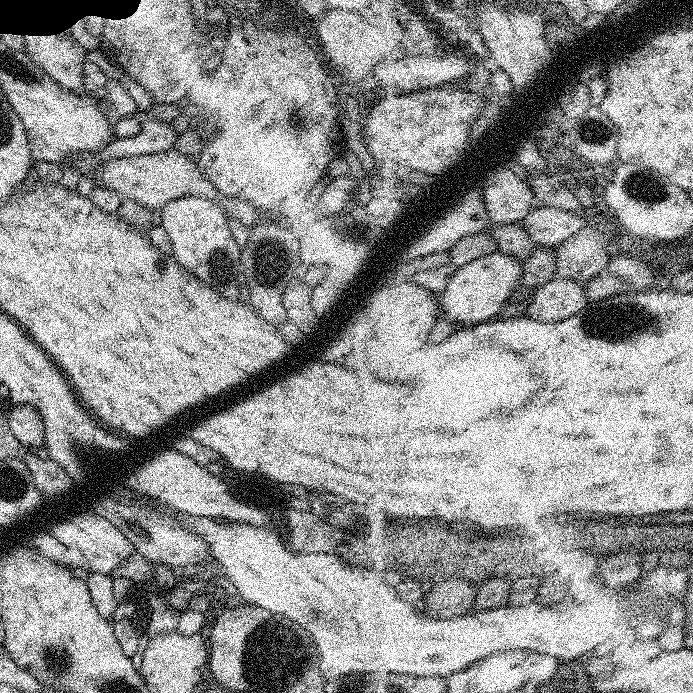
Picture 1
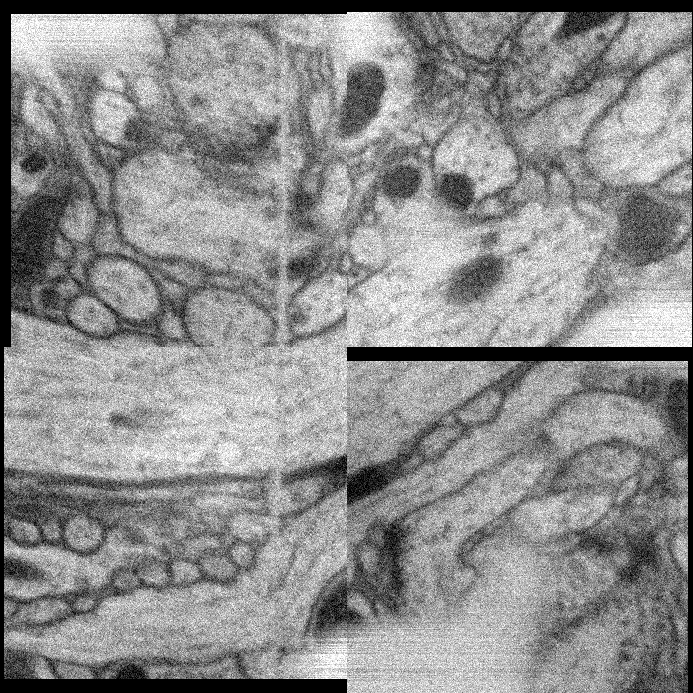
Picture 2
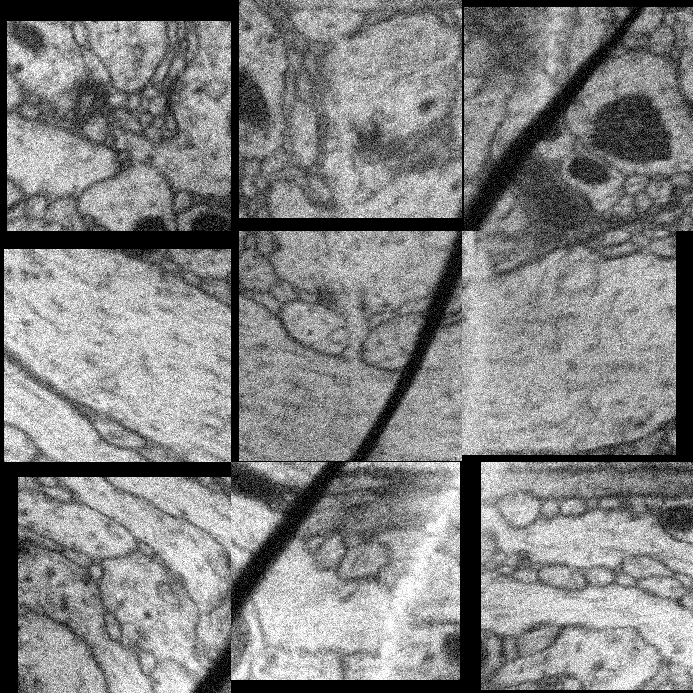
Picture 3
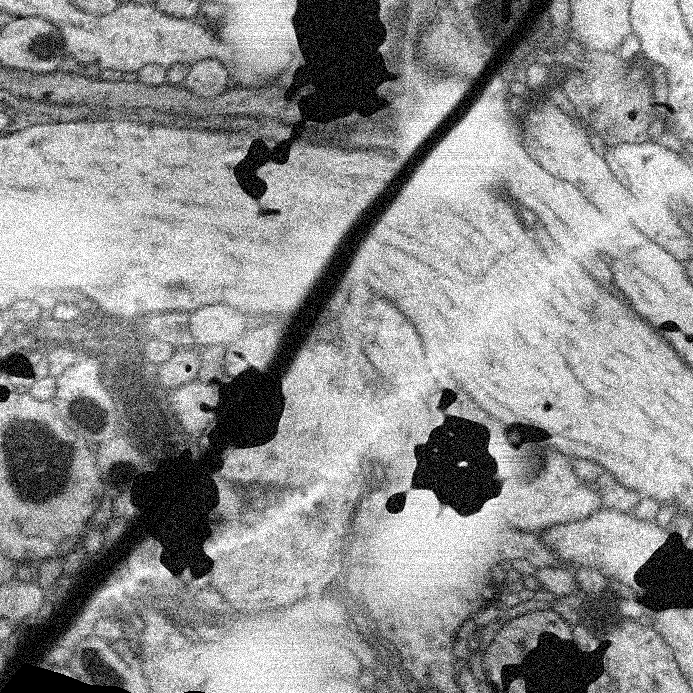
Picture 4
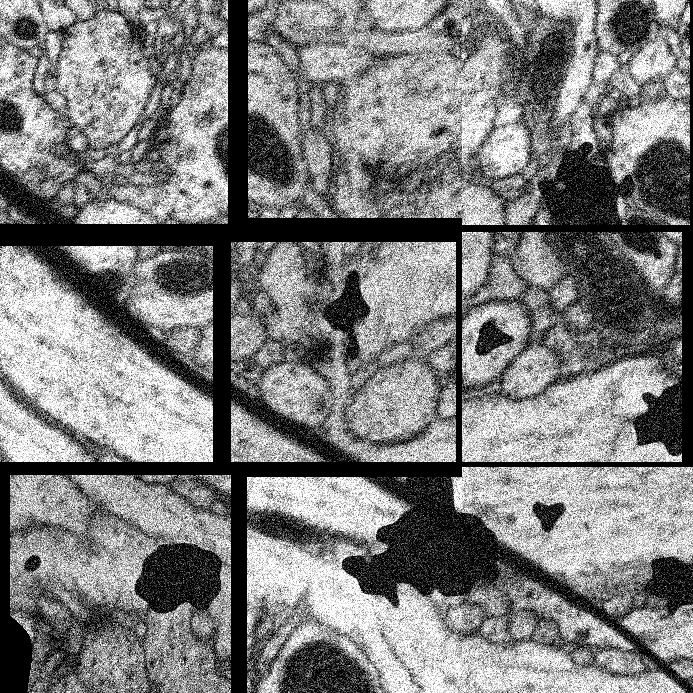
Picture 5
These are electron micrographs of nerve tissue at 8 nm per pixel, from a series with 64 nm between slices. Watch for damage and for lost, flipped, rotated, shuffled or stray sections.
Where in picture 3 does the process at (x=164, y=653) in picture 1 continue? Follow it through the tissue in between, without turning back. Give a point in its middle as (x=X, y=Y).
(x=178, y=692)

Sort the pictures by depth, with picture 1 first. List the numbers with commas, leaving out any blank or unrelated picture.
1, 4, 3, 5, 2

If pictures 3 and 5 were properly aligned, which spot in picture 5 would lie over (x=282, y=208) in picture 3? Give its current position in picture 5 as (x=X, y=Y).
(x=279, y=277)

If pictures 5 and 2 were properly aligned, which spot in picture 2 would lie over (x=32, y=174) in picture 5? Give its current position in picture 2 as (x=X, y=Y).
(x=543, y=81)

